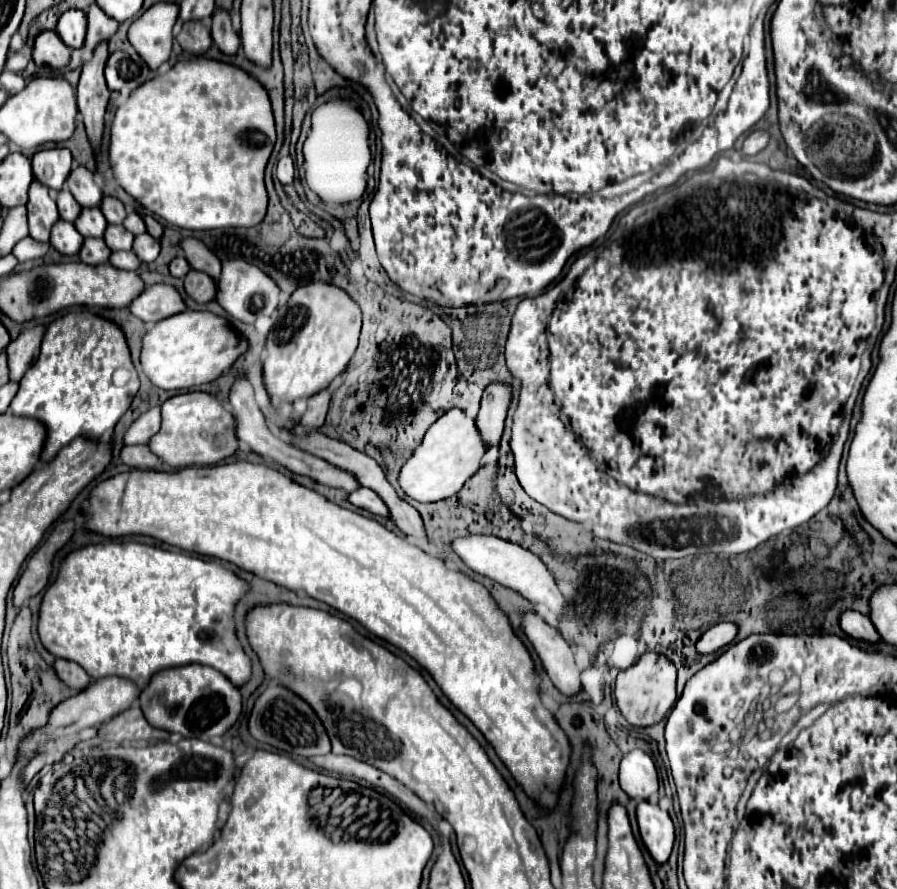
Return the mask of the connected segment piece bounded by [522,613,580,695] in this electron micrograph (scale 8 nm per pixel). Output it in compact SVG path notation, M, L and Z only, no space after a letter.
M536 613L522 615L522 631L532 643L554 687L564 695L576 695L580 689L580 671L574 663L570 645L562 639L562 635Z

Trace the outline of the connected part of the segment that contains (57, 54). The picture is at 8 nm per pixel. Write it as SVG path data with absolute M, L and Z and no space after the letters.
M42 31L34 41L34 63L38 67L62 69L70 63L70 47L64 45L56 31Z

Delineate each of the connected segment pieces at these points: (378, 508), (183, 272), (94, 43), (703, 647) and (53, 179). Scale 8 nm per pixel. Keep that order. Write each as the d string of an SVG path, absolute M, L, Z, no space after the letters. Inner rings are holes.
M358 487L354 489L352 493L348 493L348 501L360 509L366 509L374 515L384 515L388 517L388 509L384 505L384 501L372 491L372 489L366 489L366 487Z
M176 257L172 263L170 263L170 273L172 277L186 277L190 271L190 265L184 257Z
M96 3L88 9L88 33L86 33L86 49L94 51L102 41L112 39L112 35L118 31L118 21L110 19Z
M718 623L714 627L710 627L696 643L696 651L702 655L708 653L716 653L720 649L724 649L726 645L732 643L732 639L736 637L736 625L734 623Z
M46 149L32 157L32 171L38 183L52 191L62 191L72 169L72 155L68 149Z

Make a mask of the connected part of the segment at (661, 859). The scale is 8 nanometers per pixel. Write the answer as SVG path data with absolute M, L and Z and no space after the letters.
M640 801L636 817L640 827L640 837L646 849L650 851L656 863L666 863L675 841L675 828L668 811L648 801Z

